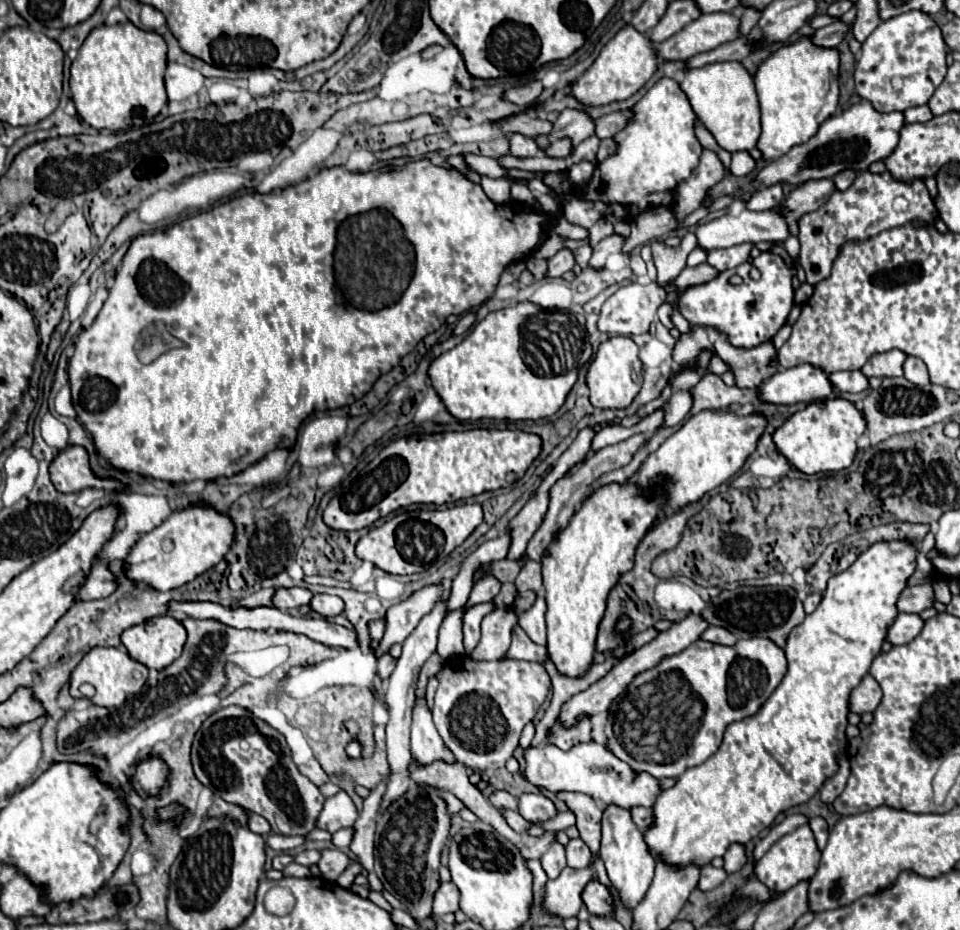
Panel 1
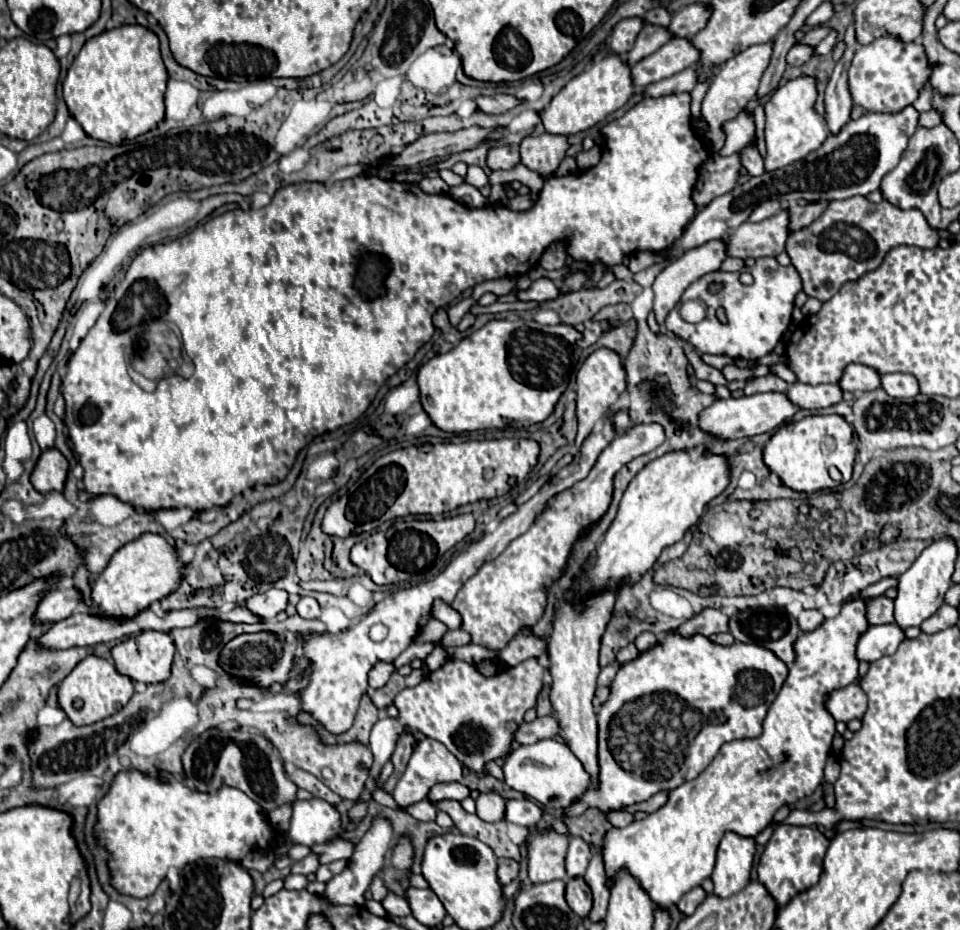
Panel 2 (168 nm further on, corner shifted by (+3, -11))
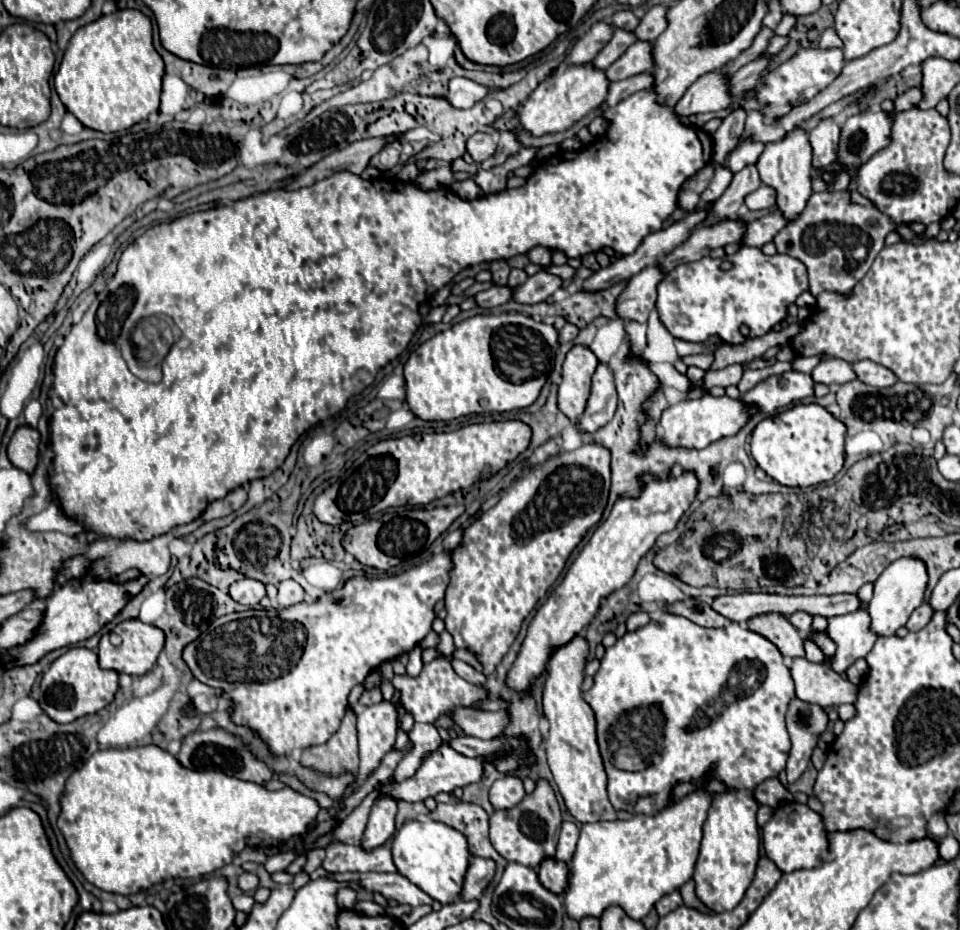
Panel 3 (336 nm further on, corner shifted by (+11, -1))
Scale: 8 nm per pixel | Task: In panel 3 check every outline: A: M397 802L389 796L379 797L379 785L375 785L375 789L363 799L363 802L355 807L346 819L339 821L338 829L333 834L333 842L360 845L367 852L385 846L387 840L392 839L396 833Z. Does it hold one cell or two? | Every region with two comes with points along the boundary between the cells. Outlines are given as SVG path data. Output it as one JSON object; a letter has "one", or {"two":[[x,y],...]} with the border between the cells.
{"A":{"two":[[378,796],[373,801],[367,815],[359,844]]}}

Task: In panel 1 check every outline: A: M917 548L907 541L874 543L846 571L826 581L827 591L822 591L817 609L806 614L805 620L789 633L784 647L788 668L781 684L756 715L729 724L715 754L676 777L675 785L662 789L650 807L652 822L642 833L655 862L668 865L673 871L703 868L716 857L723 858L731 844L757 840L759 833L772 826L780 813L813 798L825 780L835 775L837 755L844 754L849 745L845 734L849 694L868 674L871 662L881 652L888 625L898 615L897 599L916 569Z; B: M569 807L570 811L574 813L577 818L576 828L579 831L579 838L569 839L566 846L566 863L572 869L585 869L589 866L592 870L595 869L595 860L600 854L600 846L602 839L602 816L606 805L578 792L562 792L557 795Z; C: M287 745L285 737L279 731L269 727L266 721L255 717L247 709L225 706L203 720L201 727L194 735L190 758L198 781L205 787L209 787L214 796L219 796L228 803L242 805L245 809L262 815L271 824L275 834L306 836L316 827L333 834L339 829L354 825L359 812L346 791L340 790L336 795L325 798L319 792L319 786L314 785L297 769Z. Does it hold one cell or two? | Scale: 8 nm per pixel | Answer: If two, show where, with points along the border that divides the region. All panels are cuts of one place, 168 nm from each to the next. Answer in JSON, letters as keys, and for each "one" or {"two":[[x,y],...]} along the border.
{"A":"one","B":{"two":[[579,838],[590,851],[589,865]]},"C":{"two":[[326,798],[322,802],[322,807],[315,818],[314,824],[316,826]]}}

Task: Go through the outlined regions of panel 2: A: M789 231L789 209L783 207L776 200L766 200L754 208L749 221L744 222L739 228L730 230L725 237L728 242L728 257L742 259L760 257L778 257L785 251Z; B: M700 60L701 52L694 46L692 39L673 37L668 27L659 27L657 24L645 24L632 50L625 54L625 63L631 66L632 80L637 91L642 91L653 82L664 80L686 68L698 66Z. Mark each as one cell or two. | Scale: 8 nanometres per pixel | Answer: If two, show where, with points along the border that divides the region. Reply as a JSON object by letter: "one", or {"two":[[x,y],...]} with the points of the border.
{"A":{"two":[[782,206],[766,219],[756,222],[749,221]]},"B":{"two":[[673,37],[656,51],[646,55],[631,67]]}}

